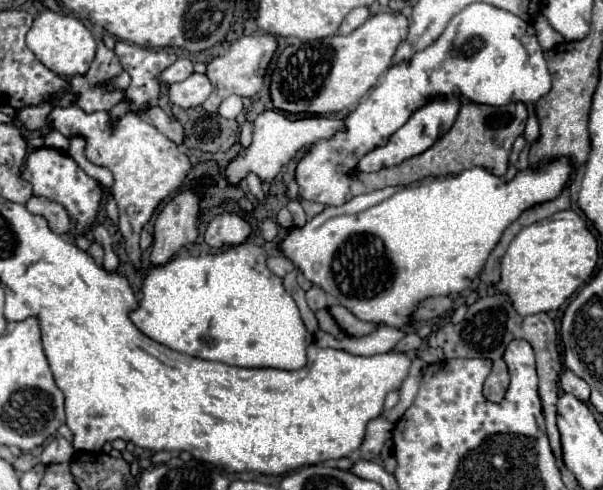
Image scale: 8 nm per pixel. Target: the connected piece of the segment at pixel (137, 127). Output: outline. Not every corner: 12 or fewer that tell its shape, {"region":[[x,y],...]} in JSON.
{"region":[[52,108],[114,174],[112,196],[134,268],[140,230],[178,192],[188,156],[138,114]]}

